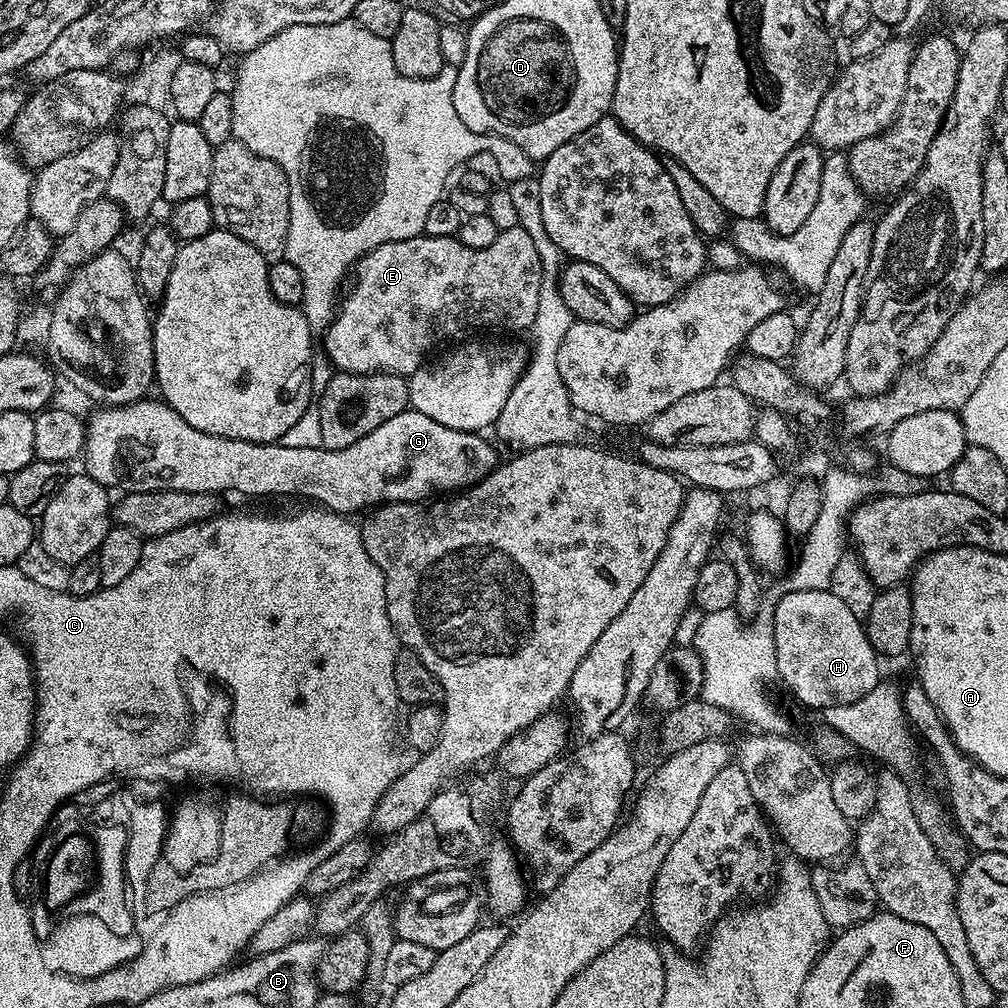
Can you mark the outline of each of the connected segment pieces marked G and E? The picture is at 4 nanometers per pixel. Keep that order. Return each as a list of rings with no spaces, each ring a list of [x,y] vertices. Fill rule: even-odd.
[[[145,398],[136,400],[132,404],[118,404],[115,406],[104,406],[92,417],[87,417],[86,431],[84,434],[84,450],[82,461],[84,460],[83,471],[90,478],[94,478],[105,488],[115,490],[121,488],[121,493],[130,492],[165,492],[166,490],[178,490],[179,492],[211,492],[213,494],[225,494],[224,492],[237,492],[240,496],[305,496],[305,501],[315,502],[319,507],[327,508],[329,512],[337,514],[353,514],[352,512],[363,513],[382,504],[415,504],[417,502],[428,502],[441,494],[452,494],[457,490],[467,490],[476,483],[477,480],[485,480],[491,474],[498,463],[496,448],[485,437],[478,432],[463,432],[462,430],[450,430],[442,426],[442,422],[434,422],[434,418],[426,418],[426,414],[405,410],[390,422],[382,422],[378,430],[370,430],[366,438],[358,438],[354,446],[346,446],[342,450],[330,450],[326,447],[300,448],[295,446],[282,446],[280,443],[259,444],[258,442],[242,442],[242,438],[222,438],[214,434],[206,434],[202,430],[194,430],[182,414],[178,414],[170,405],[165,404],[163,399]]]
[[[512,226],[501,230],[486,250],[470,250],[470,246],[462,246],[455,236],[434,238],[421,234],[386,242],[356,261],[351,280],[352,289],[343,293],[336,317],[326,329],[329,365],[336,372],[389,372],[411,378],[429,359],[428,351],[435,344],[467,328],[501,328],[504,332],[531,329],[538,309],[542,264],[530,234],[519,226]]]

